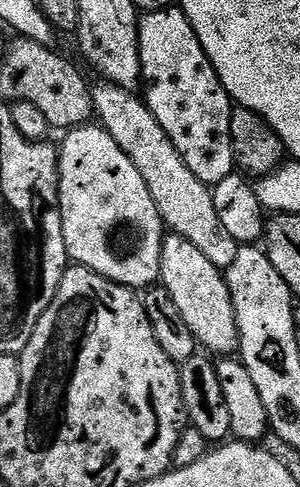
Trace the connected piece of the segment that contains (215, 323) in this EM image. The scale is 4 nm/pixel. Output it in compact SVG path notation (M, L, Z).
M170 234L163 239L160 284L172 294L184 323L192 329L192 334L207 353L219 352L219 357L226 358L238 352L238 327L223 269L212 266L188 238Z

